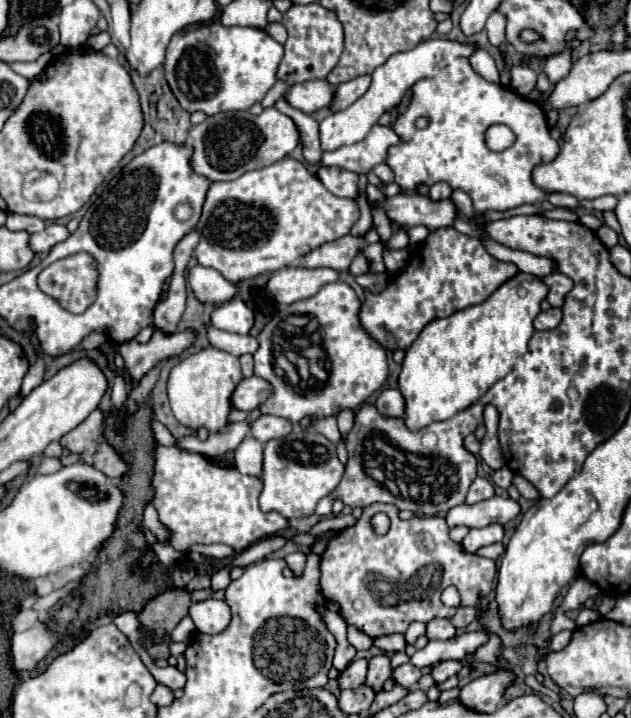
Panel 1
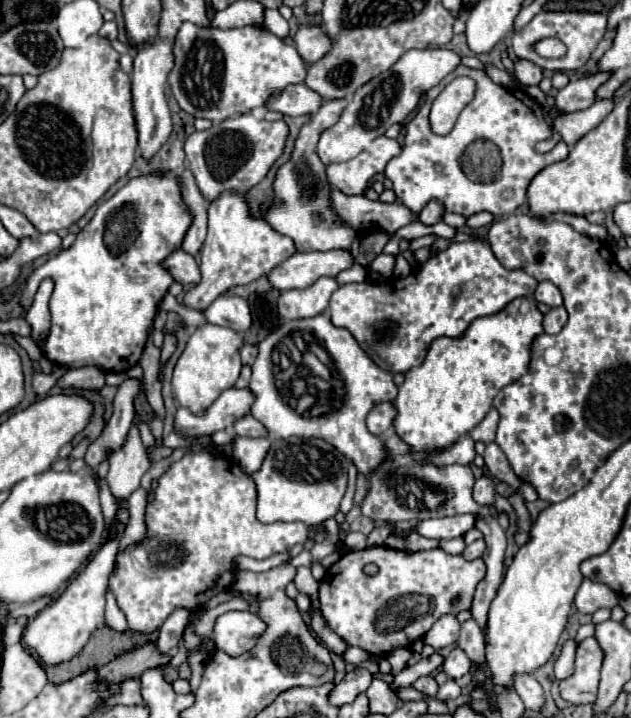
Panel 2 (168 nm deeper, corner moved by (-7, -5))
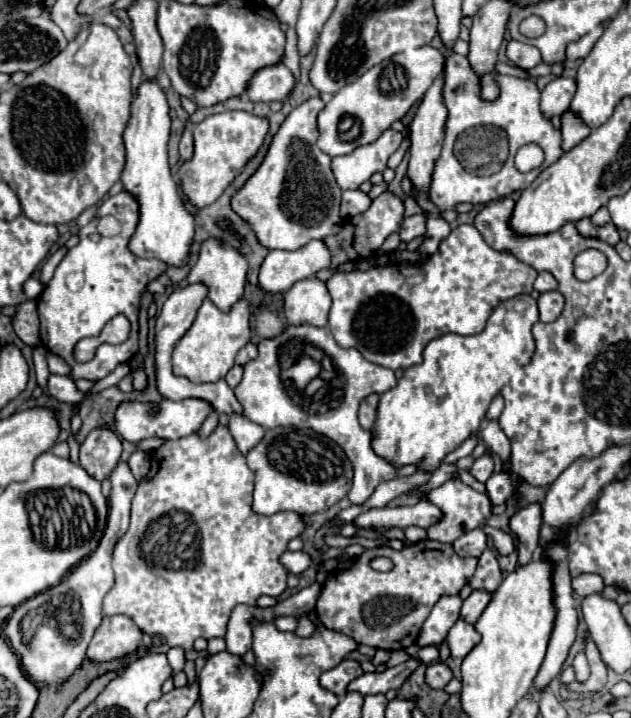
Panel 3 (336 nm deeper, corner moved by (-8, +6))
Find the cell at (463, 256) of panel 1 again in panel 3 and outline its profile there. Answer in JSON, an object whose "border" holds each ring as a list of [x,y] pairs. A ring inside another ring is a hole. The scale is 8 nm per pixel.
{"border":[[[462,224],[454,228],[446,240],[440,242],[438,252],[430,256],[424,264],[410,266],[392,262],[386,266],[374,266],[366,272],[358,270],[332,274],[326,280],[326,288],[332,296],[328,328],[332,330],[338,346],[356,348],[372,364],[392,370],[406,370],[422,362],[422,352],[430,340],[444,334],[470,336],[482,332],[488,316],[498,304],[514,296],[532,292],[536,276],[538,272],[532,266],[520,262],[512,254],[490,248],[472,224]]]}

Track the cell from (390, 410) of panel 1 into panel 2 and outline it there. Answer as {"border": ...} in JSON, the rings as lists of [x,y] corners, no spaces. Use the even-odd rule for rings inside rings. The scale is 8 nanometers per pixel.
{"border":[[[389,401],[379,403],[379,405],[373,407],[373,411],[367,417],[367,429],[373,435],[381,435],[385,429],[393,427],[395,417],[397,417],[397,411],[395,411],[395,405],[393,403],[389,403]]]}

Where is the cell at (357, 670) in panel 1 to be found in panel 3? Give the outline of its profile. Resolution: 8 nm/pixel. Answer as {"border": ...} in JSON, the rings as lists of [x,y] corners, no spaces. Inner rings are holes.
{"border":[[[342,660],[338,666],[326,670],[322,676],[320,676],[320,686],[334,692],[336,696],[344,696],[346,694],[346,686],[362,676],[362,668],[356,660]]]}

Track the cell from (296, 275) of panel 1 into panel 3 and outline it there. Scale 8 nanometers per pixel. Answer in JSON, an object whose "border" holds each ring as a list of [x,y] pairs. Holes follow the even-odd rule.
{"border":[[[316,278],[300,280],[284,294],[284,314],[292,326],[326,326],[330,304],[332,300],[324,282]]]}

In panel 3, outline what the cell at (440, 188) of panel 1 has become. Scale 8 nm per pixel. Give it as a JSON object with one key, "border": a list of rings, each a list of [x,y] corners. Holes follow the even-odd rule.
{"border":[[[420,214],[408,216],[400,228],[400,240],[410,242],[422,234],[424,234],[424,220],[420,220]]]}

